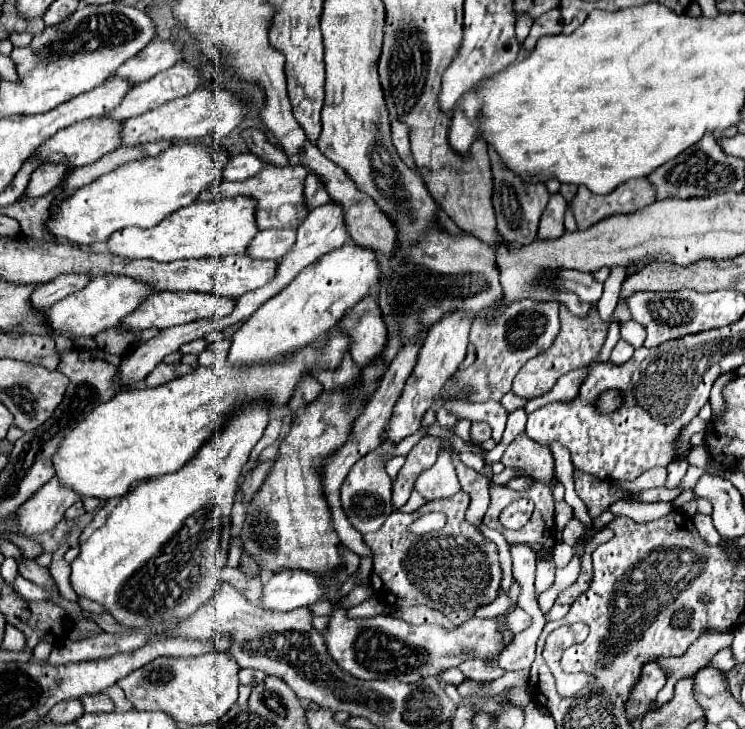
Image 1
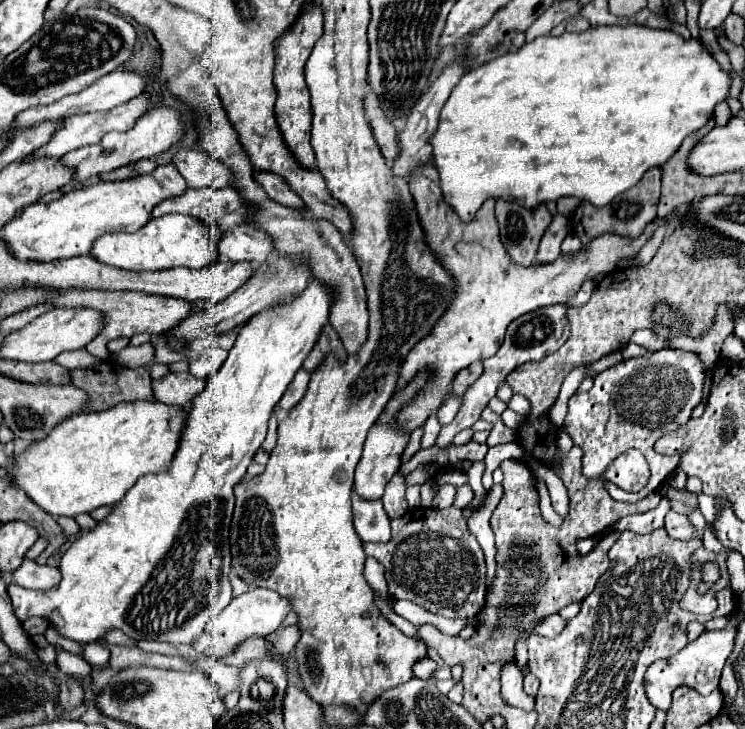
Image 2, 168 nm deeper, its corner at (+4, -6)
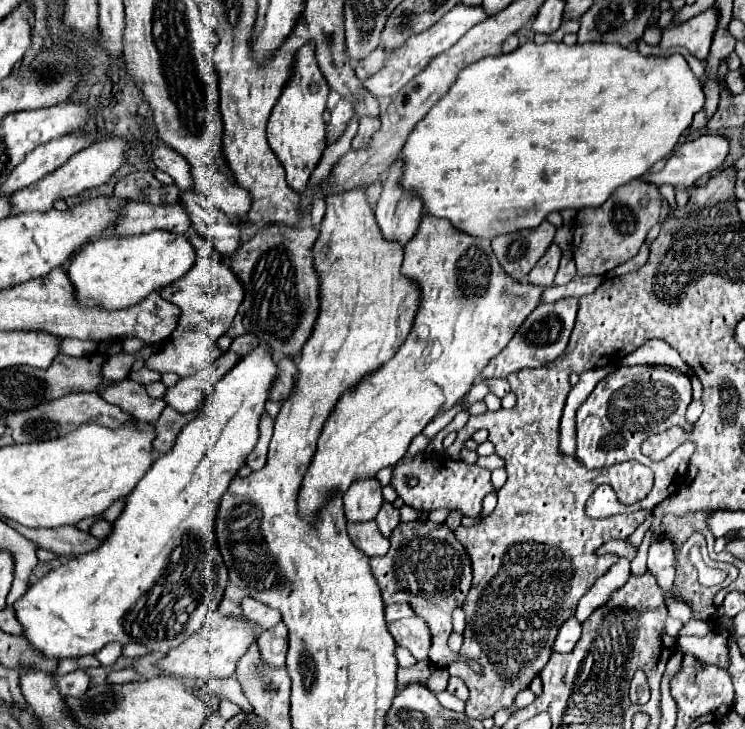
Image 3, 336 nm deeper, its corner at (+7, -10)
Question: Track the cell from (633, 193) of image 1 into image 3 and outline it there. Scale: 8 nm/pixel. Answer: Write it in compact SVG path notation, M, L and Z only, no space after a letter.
M641 178L631 180L627 186L615 190L615 194L599 208L581 208L573 226L573 260L579 276L603 276L621 262L633 258L647 232L659 222L661 194L655 184Z

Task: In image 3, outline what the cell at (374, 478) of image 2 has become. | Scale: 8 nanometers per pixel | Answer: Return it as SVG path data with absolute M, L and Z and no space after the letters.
M357 478L343 496L345 518L349 522L373 520L381 504L383 504L383 494L377 478Z

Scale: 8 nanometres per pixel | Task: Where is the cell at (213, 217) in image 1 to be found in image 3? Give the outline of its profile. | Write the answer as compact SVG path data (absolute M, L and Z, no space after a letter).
M155 230L141 236L123 238L103 238L89 242L81 252L77 252L69 266L69 278L79 294L81 304L101 306L101 308L127 308L143 300L157 288L163 288L179 280L195 264L195 250L187 236Z

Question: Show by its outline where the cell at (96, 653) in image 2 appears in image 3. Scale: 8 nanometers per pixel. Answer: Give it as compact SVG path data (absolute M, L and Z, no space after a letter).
M107 644L103 646L103 650L99 650L95 654L95 658L101 662L101 666L111 666L115 664L115 660L121 656L121 644Z

